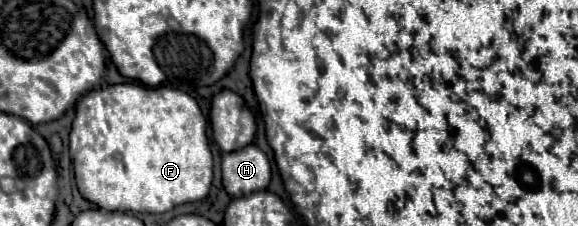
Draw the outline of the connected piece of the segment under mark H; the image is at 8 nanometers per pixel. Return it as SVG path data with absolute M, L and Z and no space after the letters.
M249 144L243 150L223 154L221 170L223 186L233 198L265 190L271 180L269 160L255 144Z

